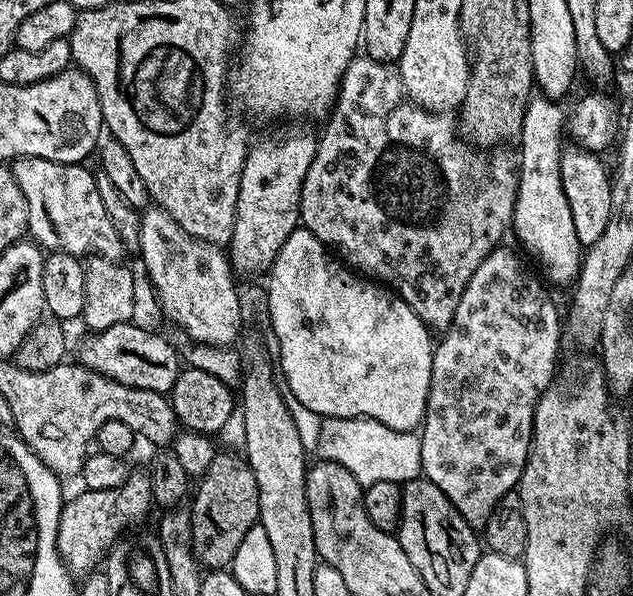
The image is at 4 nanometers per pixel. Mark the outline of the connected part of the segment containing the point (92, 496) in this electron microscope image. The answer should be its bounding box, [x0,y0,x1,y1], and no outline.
[58,471,153,574]

